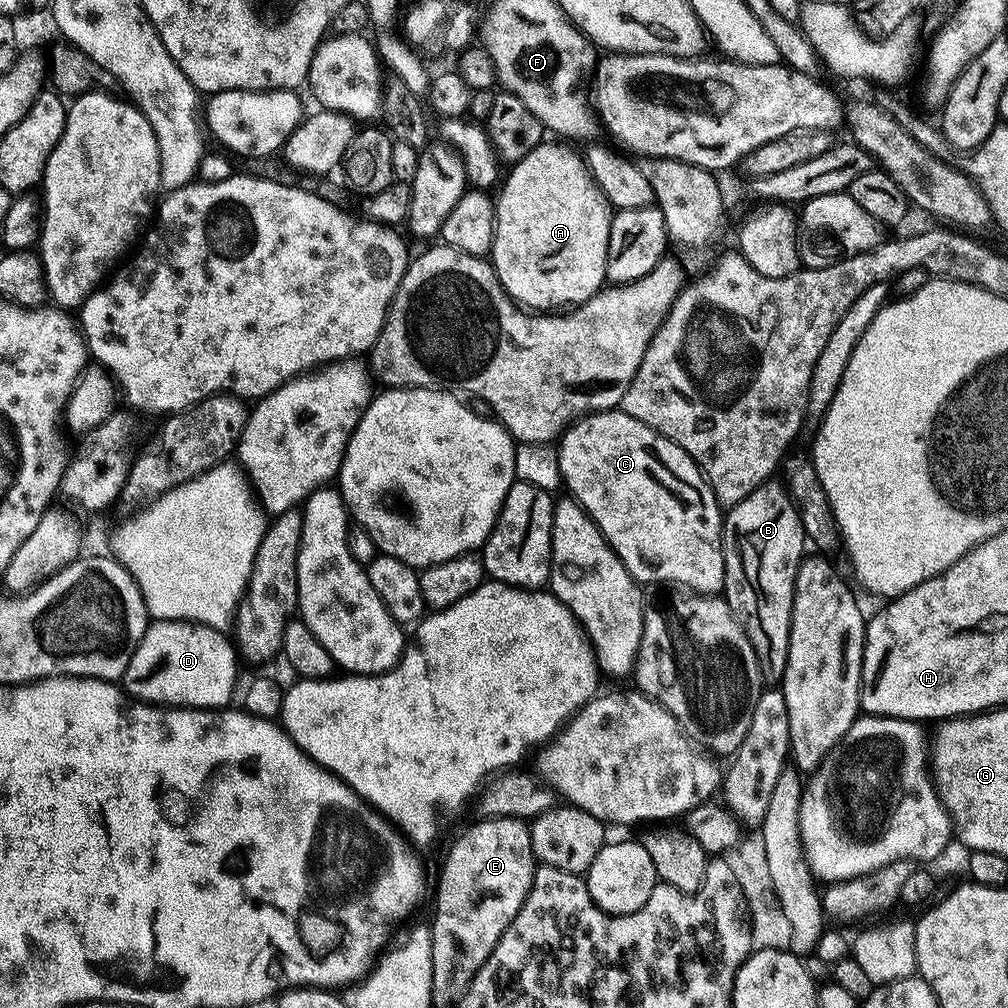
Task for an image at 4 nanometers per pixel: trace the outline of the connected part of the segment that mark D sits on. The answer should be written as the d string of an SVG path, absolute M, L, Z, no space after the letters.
M157 620L149 623L146 634L140 640L140 644L134 650L130 662L126 666L122 677L122 687L129 697L135 698L141 702L147 702L157 706L175 706L178 708L214 708L223 709L224 704L232 696L232 691L236 688L236 660L238 661L237 651L231 639L224 637L225 633L219 628L210 628L207 624L197 624L190 620Z

